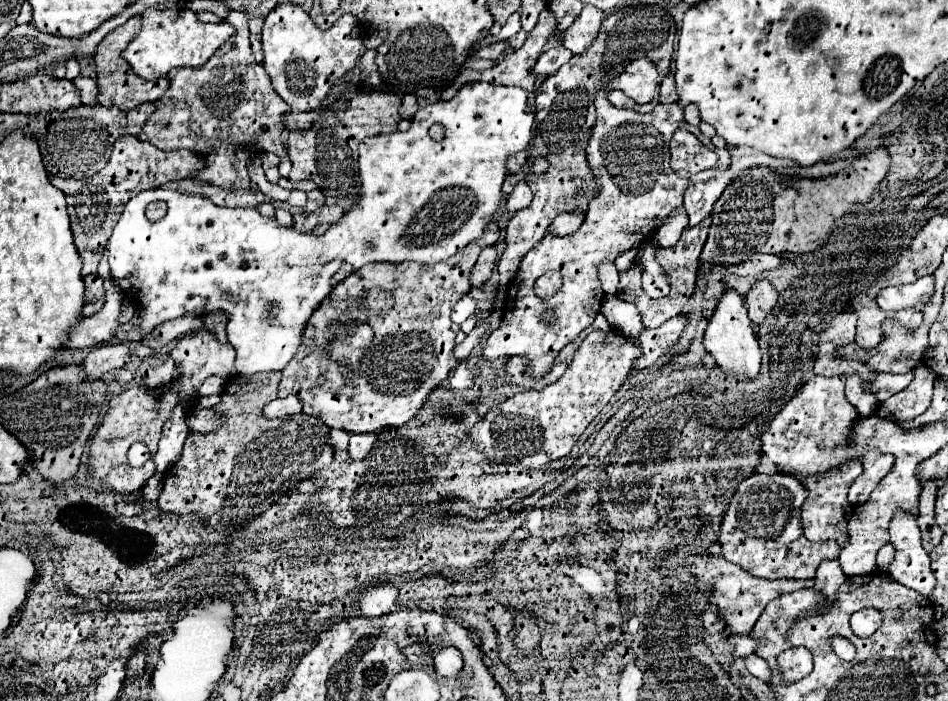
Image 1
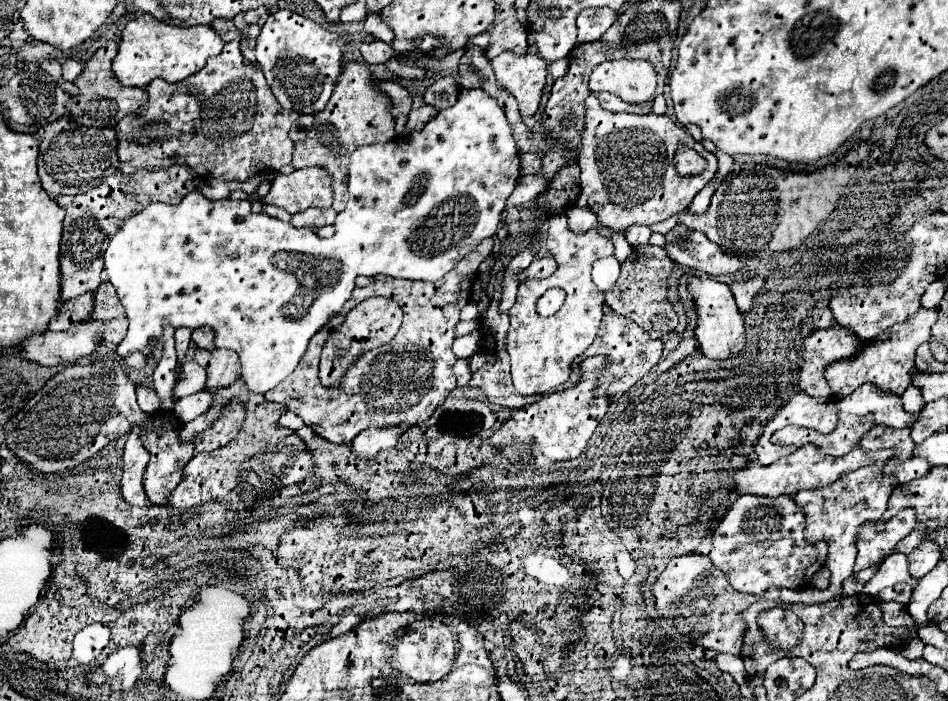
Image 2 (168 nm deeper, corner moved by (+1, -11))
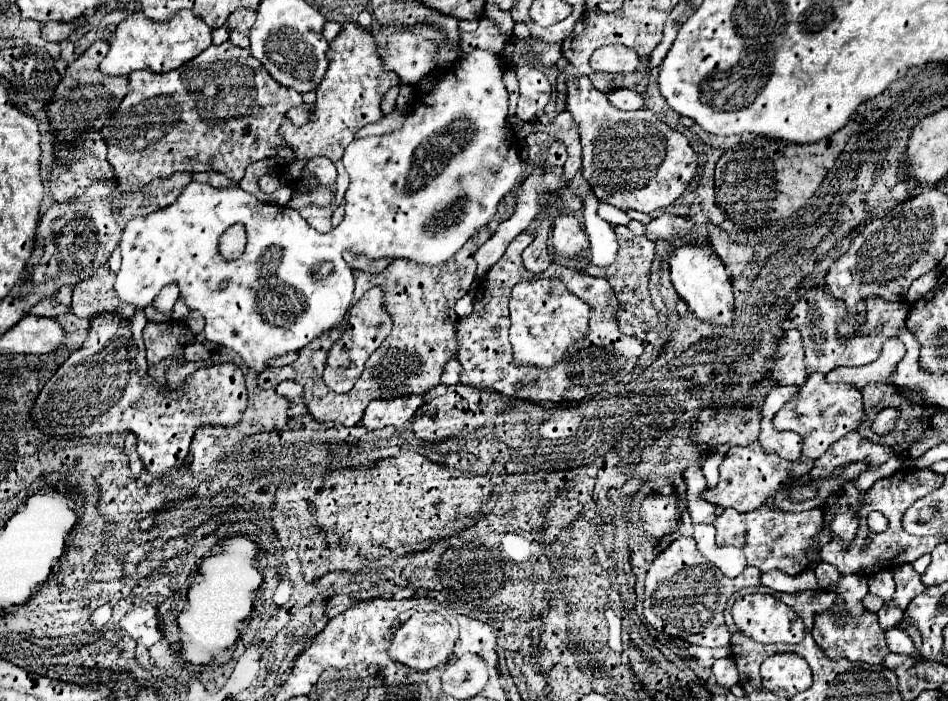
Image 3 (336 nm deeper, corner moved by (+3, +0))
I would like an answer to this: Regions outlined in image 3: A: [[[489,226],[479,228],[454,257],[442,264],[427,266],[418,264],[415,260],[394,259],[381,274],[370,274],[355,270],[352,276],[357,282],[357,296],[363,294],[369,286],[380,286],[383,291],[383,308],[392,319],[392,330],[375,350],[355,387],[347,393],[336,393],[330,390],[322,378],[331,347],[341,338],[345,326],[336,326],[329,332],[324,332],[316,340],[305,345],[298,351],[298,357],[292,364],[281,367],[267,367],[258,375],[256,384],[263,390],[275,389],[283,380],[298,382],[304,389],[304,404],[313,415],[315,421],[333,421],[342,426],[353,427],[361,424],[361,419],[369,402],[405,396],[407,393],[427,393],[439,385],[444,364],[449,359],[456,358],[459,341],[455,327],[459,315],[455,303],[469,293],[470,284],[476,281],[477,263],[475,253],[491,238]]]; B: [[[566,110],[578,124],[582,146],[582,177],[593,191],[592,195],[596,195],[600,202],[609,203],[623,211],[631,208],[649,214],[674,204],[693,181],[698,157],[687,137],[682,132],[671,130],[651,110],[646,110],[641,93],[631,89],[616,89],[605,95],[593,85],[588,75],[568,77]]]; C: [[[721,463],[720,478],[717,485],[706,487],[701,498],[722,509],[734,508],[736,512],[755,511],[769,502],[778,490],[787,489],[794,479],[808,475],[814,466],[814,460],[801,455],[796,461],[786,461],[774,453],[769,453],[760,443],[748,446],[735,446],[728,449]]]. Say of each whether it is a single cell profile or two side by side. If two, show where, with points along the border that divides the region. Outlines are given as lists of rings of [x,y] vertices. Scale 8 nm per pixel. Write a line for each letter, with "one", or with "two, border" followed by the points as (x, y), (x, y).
A: one
B: two, border (606, 95), (606, 99), (614, 107), (621, 110), (633, 110), (643, 107)
C: one

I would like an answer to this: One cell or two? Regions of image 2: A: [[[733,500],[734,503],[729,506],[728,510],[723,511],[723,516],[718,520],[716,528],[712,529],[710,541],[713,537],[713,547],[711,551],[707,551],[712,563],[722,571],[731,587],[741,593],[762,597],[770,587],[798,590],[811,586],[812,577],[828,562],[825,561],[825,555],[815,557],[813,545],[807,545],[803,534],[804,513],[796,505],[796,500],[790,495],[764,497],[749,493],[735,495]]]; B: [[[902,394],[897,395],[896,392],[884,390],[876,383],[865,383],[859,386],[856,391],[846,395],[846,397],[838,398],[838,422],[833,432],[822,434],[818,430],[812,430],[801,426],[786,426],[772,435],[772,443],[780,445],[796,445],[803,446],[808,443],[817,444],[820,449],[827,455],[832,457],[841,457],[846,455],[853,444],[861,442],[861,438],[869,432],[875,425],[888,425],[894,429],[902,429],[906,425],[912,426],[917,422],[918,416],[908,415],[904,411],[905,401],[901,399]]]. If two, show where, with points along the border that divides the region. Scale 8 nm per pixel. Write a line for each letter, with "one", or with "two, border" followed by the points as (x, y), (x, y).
A: one
B: one

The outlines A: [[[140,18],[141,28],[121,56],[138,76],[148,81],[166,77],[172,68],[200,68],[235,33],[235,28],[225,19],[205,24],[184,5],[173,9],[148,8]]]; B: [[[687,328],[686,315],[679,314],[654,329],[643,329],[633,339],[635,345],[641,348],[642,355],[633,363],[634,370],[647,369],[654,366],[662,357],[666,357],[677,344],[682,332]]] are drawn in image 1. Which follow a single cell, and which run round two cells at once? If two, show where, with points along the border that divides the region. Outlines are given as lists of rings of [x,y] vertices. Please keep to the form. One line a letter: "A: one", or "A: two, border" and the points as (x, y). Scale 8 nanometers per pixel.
A: one
B: one

